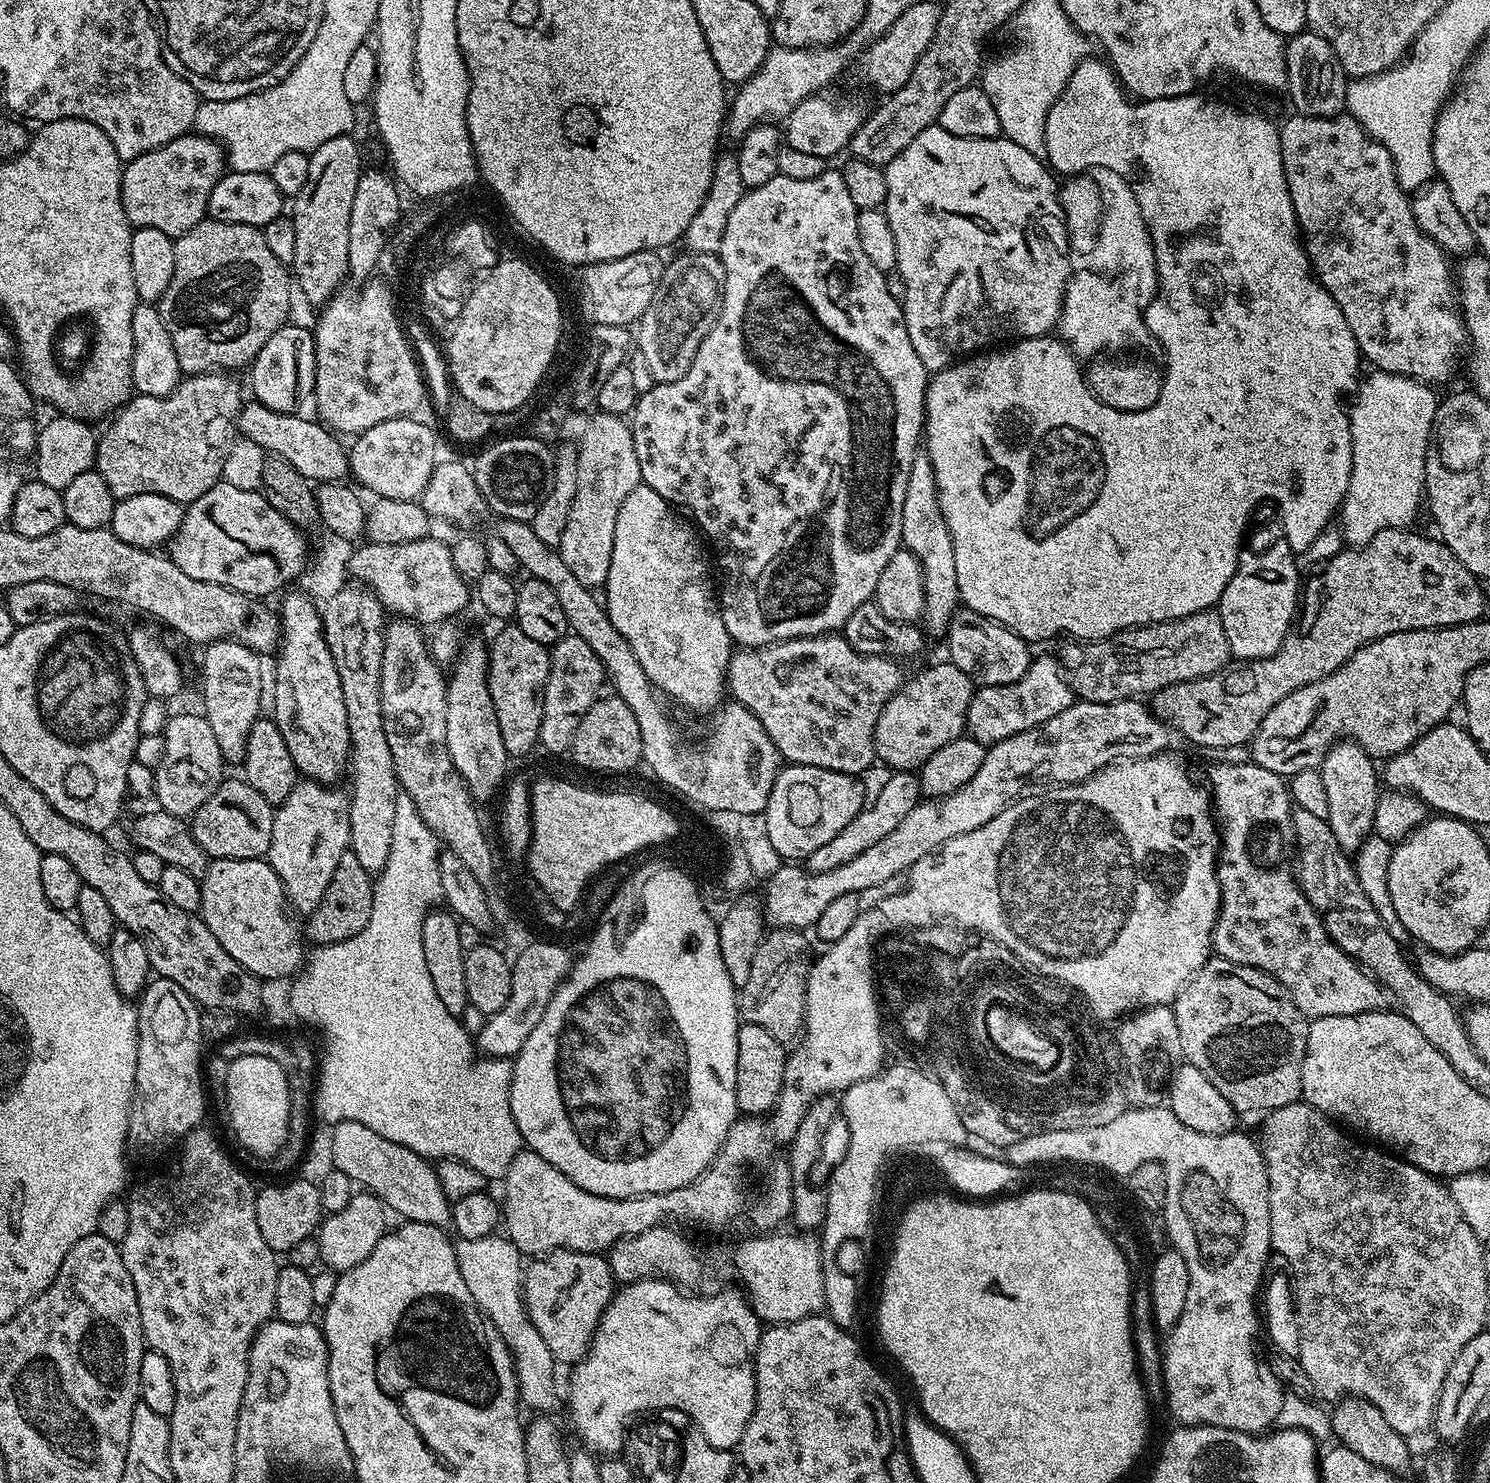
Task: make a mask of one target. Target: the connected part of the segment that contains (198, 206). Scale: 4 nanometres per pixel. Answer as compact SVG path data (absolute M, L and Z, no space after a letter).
M189 134L127 161L120 173L120 201L133 229L153 228L178 237L208 216L210 190L226 171L226 153L210 136Z

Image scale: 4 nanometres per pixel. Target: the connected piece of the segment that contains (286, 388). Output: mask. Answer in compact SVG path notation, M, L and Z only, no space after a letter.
M295 322L282 325L252 359L251 372L255 403L275 412L299 413L300 403L316 391L316 347L311 331Z

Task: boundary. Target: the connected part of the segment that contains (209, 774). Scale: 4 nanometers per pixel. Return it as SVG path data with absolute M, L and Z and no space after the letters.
M174 714L162 731L163 755L154 768L157 804L172 816L188 818L210 798L225 777L226 761L210 724L202 714Z

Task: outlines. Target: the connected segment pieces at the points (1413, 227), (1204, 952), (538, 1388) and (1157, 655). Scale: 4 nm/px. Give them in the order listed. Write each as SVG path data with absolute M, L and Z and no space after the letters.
M1292 114L1285 124L1279 125L1280 145L1284 159L1284 173L1290 190L1290 198L1294 206L1296 222L1302 233L1304 251L1308 253L1308 262L1314 269L1314 275L1320 284L1331 294L1334 302L1346 314L1346 322L1350 322L1350 330L1354 334L1356 344L1360 348L1360 355L1365 361L1373 365L1373 369L1389 372L1390 374L1412 376L1416 380L1424 381L1429 386L1444 384L1456 372L1456 367L1461 367L1462 353L1469 343L1470 337L1464 327L1464 313L1458 299L1458 284L1454 279L1454 264L1449 253L1435 244L1423 230L1414 222L1412 201L1409 193L1398 182L1396 167L1392 156L1377 140L1372 139L1368 132L1356 119L1347 114L1338 116L1301 116Z
M1165 750L1137 760L1122 760L1115 764L1107 764L1103 770L1094 773L1080 784L1061 784L1041 792L1044 792L1041 796L1021 795L1006 805L997 816L990 818L986 826L978 826L978 830L970 830L970 834L958 834L958 838L950 838L929 856L923 856L916 865L908 869L906 883L898 894L882 898L878 906L861 912L858 922L850 926L847 934L842 934L842 938L827 945L823 949L825 952L813 959L812 969L808 971L806 1010L803 1036L799 1041L800 1048L794 1049L793 1052L791 1049L787 1053L784 1085L770 1116L770 1135L773 1140L784 1146L791 1144L794 1134L798 1134L798 1126L806 1110L816 1101L817 1096L842 1094L850 1086L854 1086L860 1080L870 1079L885 1067L884 1036L880 1033L880 1004L876 1001L878 980L874 975L872 947L887 932L896 932L899 928L923 930L924 920L928 920L930 916L945 914L956 916L956 920L964 920L964 924L980 924L984 932L992 932L996 940L1004 940L1008 948L1016 948L1017 954L1024 956L1024 960L1032 960L1036 968L1052 972L1052 976L1064 976L1064 980L1072 980L1072 984L1084 988L1084 992L1092 996L1096 1009L1104 1016L1112 1016L1112 1012L1122 1010L1133 1013L1142 1008L1152 1008L1155 1004L1171 1005L1175 1001L1176 993L1181 992L1198 969L1209 960L1212 952L1212 931L1220 913L1220 883L1216 877L1216 865L1220 855L1221 829L1210 803L1209 789L1192 784L1192 776L1188 773L1183 758L1175 756L1172 750Z
M500 1234L486 1238L457 1239L455 1245L459 1270L469 1287L471 1297L507 1344L512 1364L515 1366L521 1403L526 1408L528 1406L534 1409L534 1412L551 1413L550 1410L554 1409L558 1402L554 1380L558 1364L524 1309L524 1260L521 1252L509 1238Z
M1209 610L1190 614L1177 620L1163 620L1161 624L1145 624L1142 628L1127 628L1105 640L1068 642L1058 652L1061 668L1073 693L1085 704L1113 704L1119 700L1148 698L1166 686L1190 682L1203 676L1214 676L1229 663L1230 649L1226 642L1226 630L1222 630L1219 611Z

